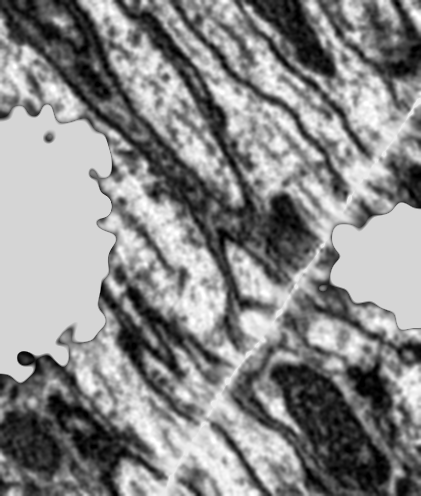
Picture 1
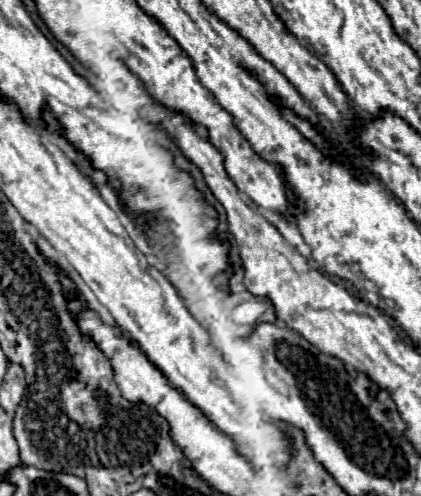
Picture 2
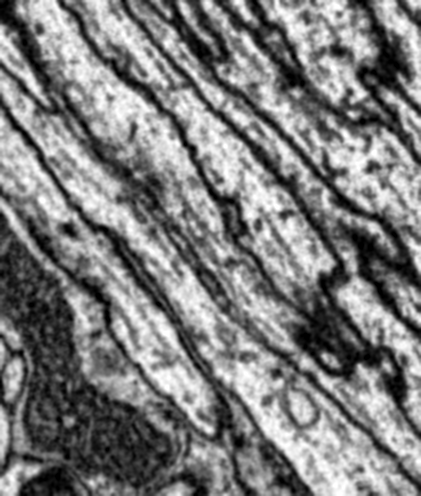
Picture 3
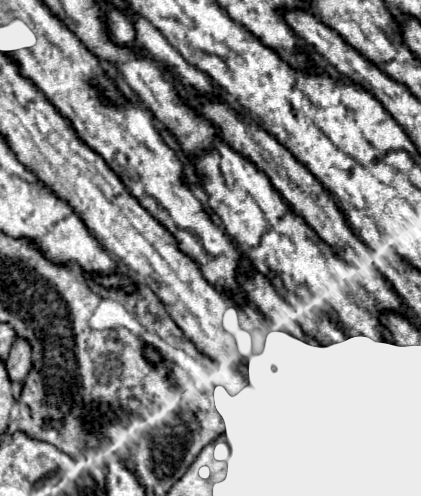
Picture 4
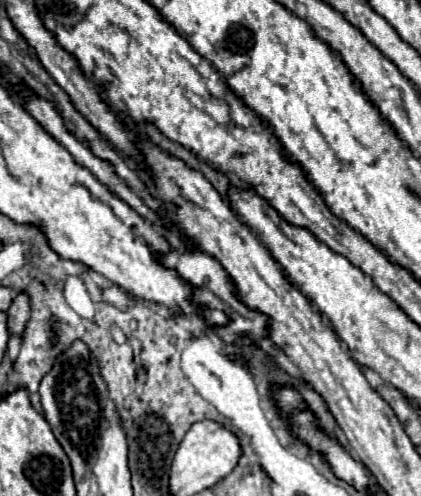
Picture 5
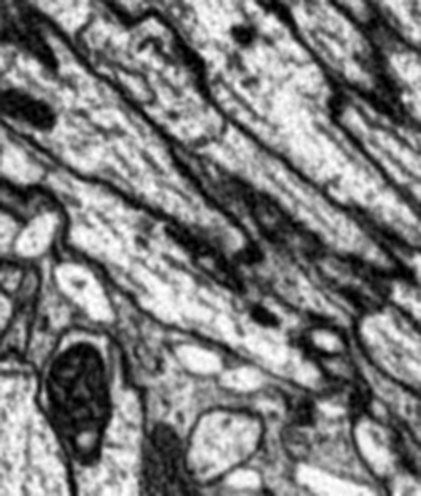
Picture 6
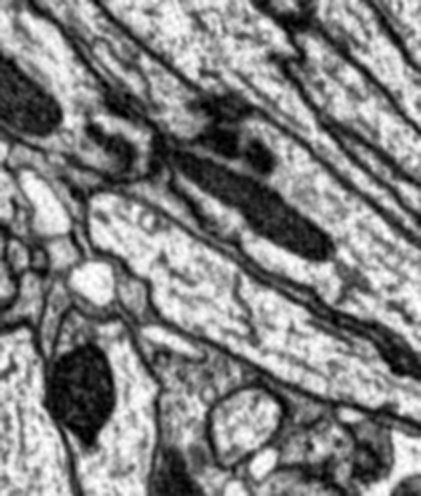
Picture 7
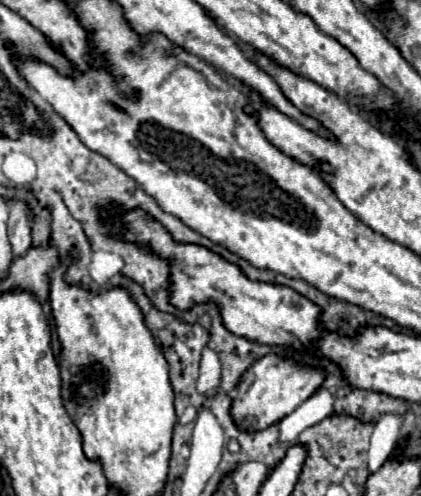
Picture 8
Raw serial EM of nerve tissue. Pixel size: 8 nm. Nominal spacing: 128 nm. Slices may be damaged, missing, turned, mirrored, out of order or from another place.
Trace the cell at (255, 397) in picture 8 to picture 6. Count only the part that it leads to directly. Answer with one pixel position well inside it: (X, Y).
(223, 439)

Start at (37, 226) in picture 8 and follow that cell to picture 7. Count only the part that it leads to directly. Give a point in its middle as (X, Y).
(39, 261)

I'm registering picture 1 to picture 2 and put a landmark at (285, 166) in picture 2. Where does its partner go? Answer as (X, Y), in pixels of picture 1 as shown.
(269, 184)

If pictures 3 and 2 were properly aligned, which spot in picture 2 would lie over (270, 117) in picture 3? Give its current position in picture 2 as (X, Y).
(268, 88)

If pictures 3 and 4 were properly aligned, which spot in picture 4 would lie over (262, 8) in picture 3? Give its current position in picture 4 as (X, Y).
(240, 3)

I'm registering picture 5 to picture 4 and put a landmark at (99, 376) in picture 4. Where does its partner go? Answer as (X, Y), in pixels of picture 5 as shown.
(89, 358)

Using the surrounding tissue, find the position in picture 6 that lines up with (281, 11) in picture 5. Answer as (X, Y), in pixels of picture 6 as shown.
(281, 11)

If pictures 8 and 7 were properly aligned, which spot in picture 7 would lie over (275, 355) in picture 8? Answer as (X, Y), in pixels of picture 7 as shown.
(274, 372)

